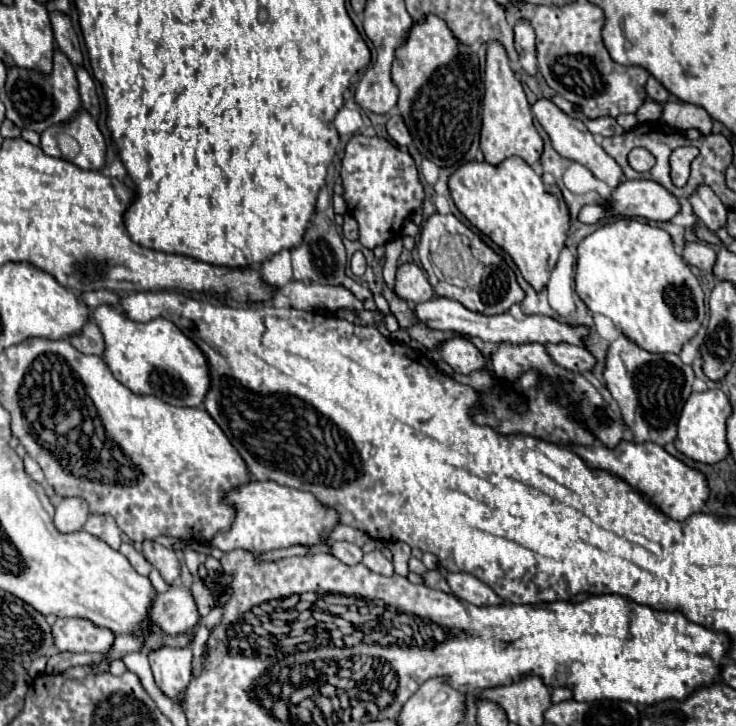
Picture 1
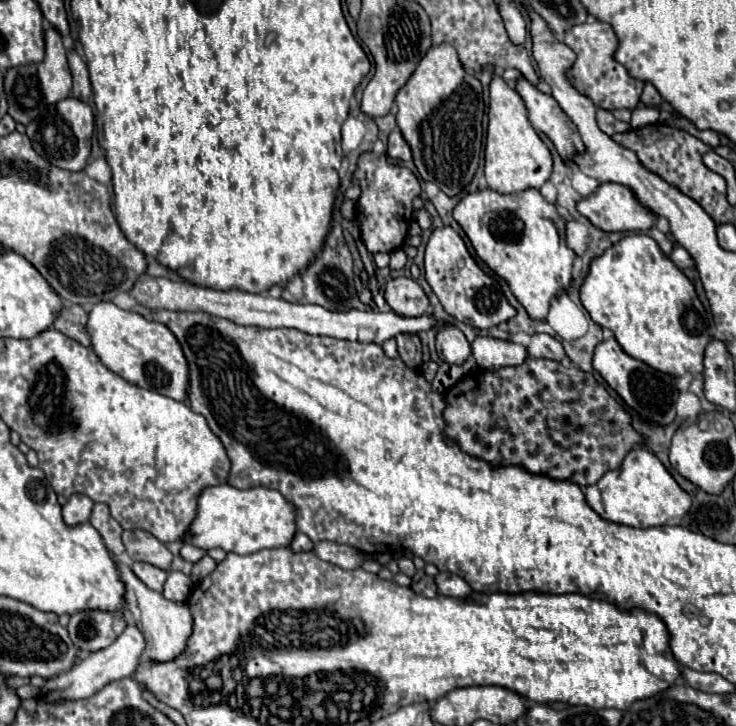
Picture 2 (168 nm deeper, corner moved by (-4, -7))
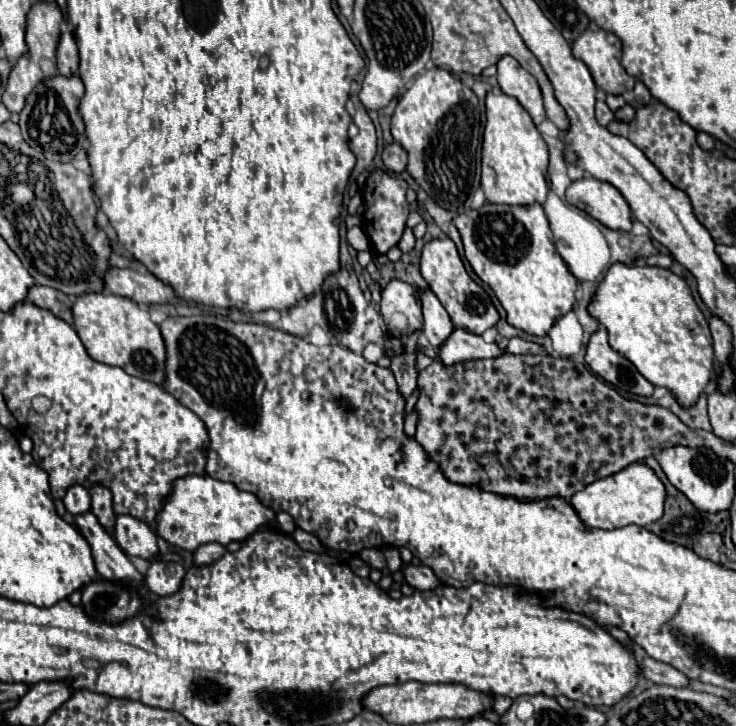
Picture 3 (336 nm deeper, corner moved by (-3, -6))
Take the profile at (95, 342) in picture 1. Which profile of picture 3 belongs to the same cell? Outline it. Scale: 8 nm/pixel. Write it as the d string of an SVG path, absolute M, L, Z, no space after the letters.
M34 285L32 291L28 291L28 301L34 303L40 309L50 311L54 317L66 321L66 323L74 323L74 315L72 315L72 299L68 295L64 295L62 291L50 289L50 287L42 287L42 285Z

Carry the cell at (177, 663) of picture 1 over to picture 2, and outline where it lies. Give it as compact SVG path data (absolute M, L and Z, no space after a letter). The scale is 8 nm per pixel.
M119 562L117 570L121 572L121 582L125 584L125 610L127 616L133 624L137 624L137 628L141 630L143 638L145 638L145 652L143 658L147 660L157 660L157 662L165 662L175 658L177 654L181 654L185 650L185 642L193 632L193 618L187 610L187 606L183 604L175 604L171 600L167 600L163 594L149 590L135 574L129 566L123 566Z

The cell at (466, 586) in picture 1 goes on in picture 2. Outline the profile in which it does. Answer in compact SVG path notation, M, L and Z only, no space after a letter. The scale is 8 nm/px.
M439 572L435 576L435 584L437 584L437 592L443 596L451 596L451 598L465 598L471 594L469 584L459 578L457 574L451 572Z

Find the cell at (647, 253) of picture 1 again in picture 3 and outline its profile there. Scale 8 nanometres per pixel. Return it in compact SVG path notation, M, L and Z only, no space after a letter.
M612 263L588 303L588 313L608 329L610 345L614 351L632 361L650 383L658 387L668 387L682 405L692 405L708 385L714 363L712 335L702 311L692 297L690 287L682 277L662 267L628 267L624 263Z

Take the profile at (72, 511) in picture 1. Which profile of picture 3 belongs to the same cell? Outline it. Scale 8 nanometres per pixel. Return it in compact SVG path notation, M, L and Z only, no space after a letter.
M80 485L70 487L66 497L64 497L64 507L70 515L88 513L90 511L90 493L88 493L88 489L84 489Z

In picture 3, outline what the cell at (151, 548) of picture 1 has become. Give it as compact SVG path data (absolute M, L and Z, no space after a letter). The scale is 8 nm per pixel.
M130 515L116 517L114 539L120 549L132 557L142 557L150 561L160 553L158 535L144 521L132 519Z

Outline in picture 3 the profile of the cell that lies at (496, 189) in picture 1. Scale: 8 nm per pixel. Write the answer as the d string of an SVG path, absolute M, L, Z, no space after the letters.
M484 203L480 209L472 209L470 213L454 217L454 225L458 227L464 243L464 255L468 263L472 265L474 273L492 287L496 297L500 299L502 307L508 311L508 323L544 337L556 317L564 315L564 311L570 311L574 307L574 291L576 291L576 277L560 257L560 253L554 247L552 239L552 229L548 223L548 217L542 209L540 203L532 205L494 205L494 203Z

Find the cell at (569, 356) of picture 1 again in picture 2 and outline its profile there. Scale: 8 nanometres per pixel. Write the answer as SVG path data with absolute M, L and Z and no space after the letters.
M535 334L531 336L531 342L527 346L529 358L549 358L555 362L565 362L567 356L563 352L563 346L559 340L555 340L549 334Z

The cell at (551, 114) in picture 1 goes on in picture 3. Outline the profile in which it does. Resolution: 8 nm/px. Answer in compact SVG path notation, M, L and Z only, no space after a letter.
M504 57L498 63L498 83L502 91L514 99L530 113L532 121L540 125L546 119L542 91L536 83L536 79L516 63L512 57Z

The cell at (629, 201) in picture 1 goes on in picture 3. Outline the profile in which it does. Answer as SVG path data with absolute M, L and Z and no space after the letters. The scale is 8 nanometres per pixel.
M592 177L574 181L566 191L566 199L570 205L586 211L608 229L632 229L632 211L626 199L614 185L606 181L598 181Z

